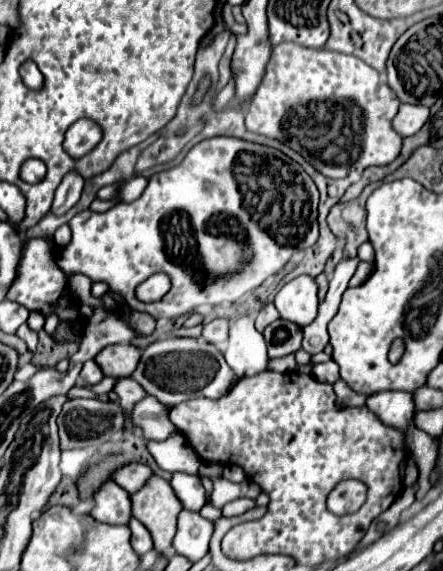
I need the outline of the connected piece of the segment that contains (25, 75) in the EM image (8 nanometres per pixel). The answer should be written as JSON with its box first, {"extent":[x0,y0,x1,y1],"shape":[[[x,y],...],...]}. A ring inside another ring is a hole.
{"extent":[19,60,43,90],"shape":[[[33,60],[23,62],[21,68],[19,68],[19,74],[21,74],[21,78],[23,78],[23,82],[25,82],[27,88],[39,90],[43,86],[43,74],[39,72],[39,68],[37,68],[37,64]]]}

